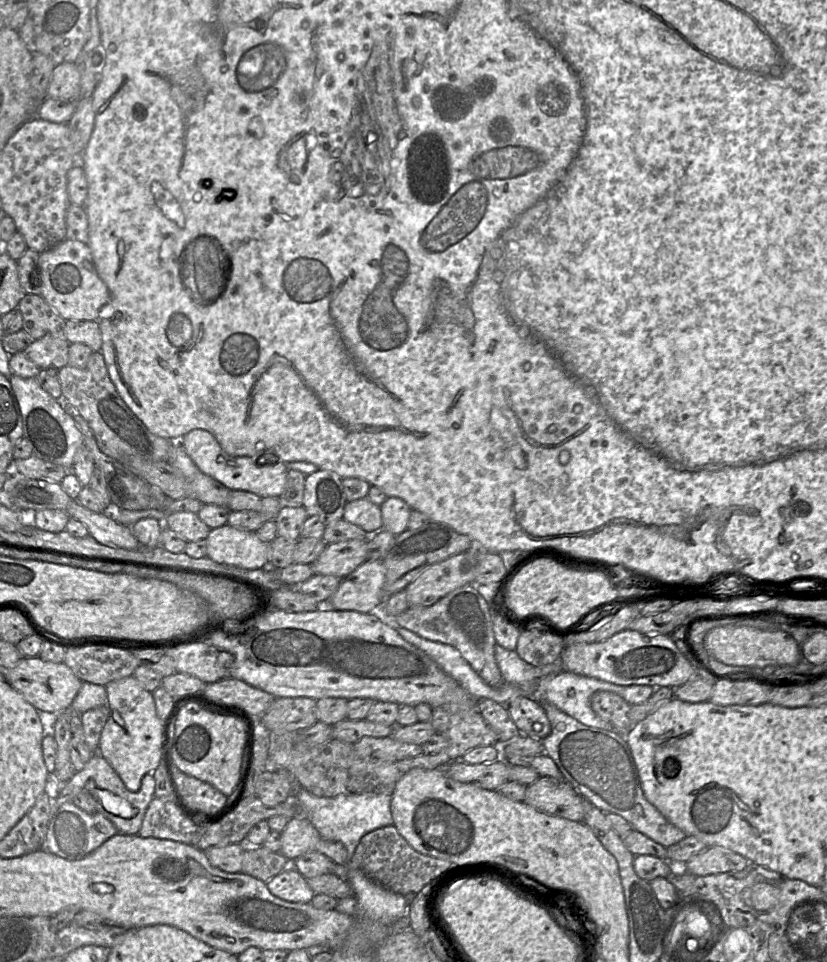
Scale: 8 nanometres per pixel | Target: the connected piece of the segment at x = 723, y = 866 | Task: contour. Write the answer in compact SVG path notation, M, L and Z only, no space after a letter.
M722 846L707 847L687 862L687 872L694 876L707 876L725 872L741 871L749 860L744 856Z

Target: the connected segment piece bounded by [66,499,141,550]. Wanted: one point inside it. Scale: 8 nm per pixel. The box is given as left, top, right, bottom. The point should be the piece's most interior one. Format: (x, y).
(106, 531)

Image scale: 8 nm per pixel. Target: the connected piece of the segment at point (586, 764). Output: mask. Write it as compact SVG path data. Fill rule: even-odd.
M549 702L539 704L551 724L550 734L542 740L544 752L555 762L564 780L578 793L605 814L613 813L623 817L633 830L665 848L687 836L646 799L627 740L613 731L586 726Z

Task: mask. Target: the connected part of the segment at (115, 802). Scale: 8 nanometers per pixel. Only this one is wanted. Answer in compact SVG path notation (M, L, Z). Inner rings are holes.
M98 752L94 753L83 769L77 771L66 784L61 785L58 796L51 799L50 819L62 804L72 802L73 797L81 791L87 791L94 797L97 812L108 818L119 833L135 835L138 834L146 809L154 798L155 780L152 774L145 774L139 790L132 792L126 788L110 763Z

